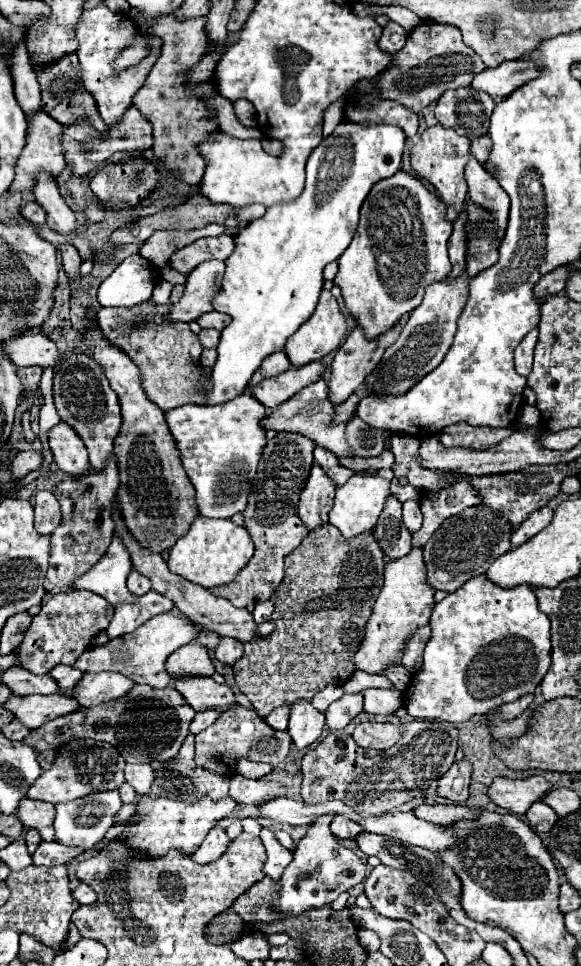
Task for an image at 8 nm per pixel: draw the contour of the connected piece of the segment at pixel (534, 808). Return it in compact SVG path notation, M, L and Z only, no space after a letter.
M536 802L530 806L530 810L526 812L528 820L530 820L530 826L542 834L542 832L550 832L552 830L552 824L556 824L558 816L556 812L552 812L552 808L544 802Z

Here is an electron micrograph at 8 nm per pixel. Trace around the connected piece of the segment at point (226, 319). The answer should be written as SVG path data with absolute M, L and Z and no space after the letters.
M208 312L208 314L202 314L198 318L198 324L200 324L200 328L222 330L224 326L230 324L230 316L228 314L220 314L220 312Z

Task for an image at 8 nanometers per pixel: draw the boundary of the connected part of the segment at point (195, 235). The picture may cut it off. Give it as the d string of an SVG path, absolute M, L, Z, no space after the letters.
M208 224L208 226L202 228L202 230L184 230L184 232L182 232L182 230L158 230L158 232L154 232L154 234L142 244L142 248L140 248L138 254L140 254L144 260L152 262L154 266L162 268L162 266L168 264L170 256L172 256L176 250L192 244L192 242L198 240L198 238L220 236L224 230L226 230L226 226L222 226L222 224Z

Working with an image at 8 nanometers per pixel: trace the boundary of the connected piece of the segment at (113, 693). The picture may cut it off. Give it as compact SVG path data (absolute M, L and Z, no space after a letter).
M100 672L100 674L84 674L80 678L80 684L76 684L72 692L60 692L60 694L78 700L82 708L92 708L102 702L126 696L132 686L134 682L122 674Z

